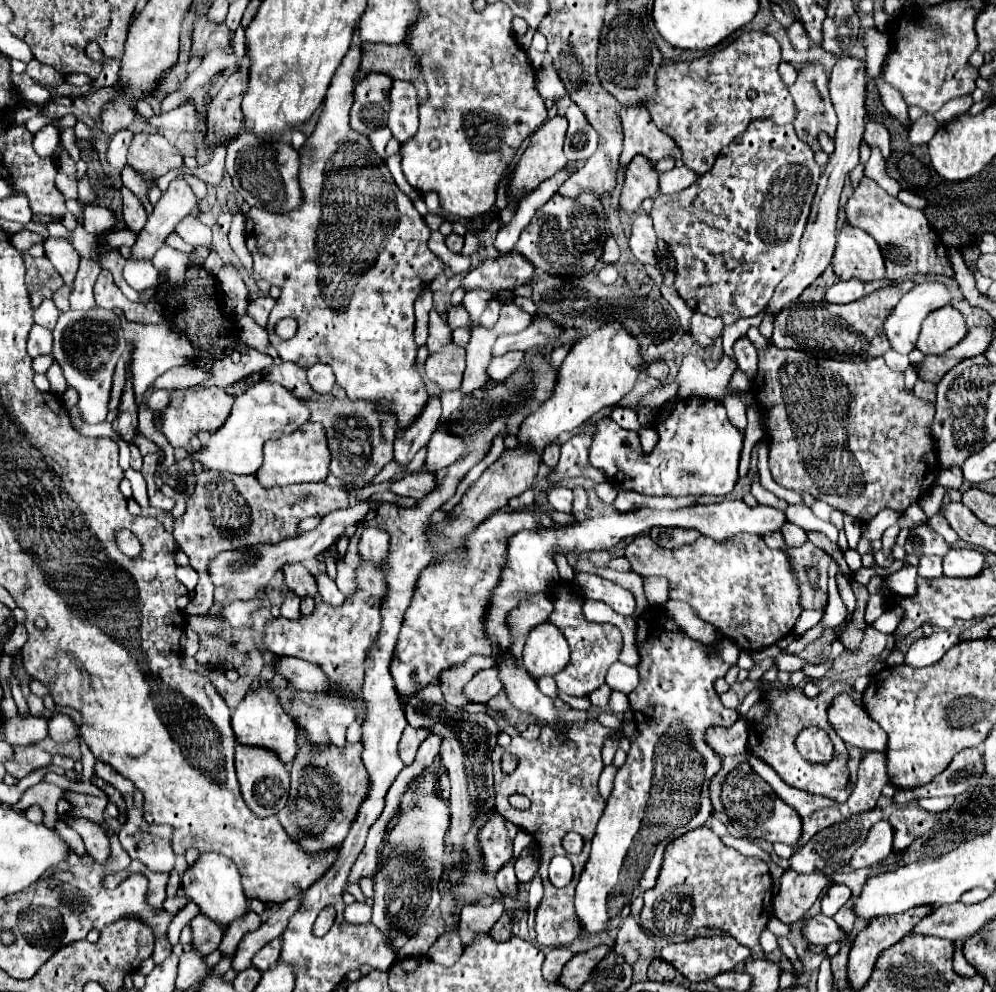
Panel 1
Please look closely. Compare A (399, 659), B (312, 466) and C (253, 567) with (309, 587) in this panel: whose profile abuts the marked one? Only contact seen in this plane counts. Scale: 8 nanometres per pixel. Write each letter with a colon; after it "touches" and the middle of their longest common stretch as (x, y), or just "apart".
A: apart
B: apart
C: touches (291, 563)

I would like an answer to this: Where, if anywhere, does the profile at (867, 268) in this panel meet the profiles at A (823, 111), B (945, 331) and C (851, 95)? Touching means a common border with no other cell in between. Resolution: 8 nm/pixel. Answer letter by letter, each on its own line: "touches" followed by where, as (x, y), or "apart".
A: apart
B: apart
C: touches (833, 251)

